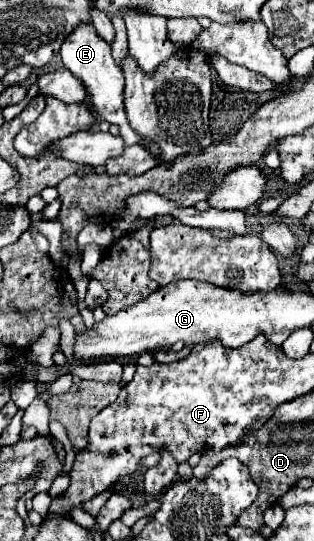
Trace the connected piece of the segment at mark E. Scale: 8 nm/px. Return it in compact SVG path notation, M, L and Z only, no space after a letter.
M81 24L79 28L75 28L75 32L71 32L71 36L67 36L67 40L63 40L59 54L61 54L65 68L71 70L75 76L79 76L79 80L85 84L85 88L89 92L87 98L93 104L97 116L107 120L109 124L118 125L120 136L126 145L140 143L141 136L130 127L125 108L123 108L123 70L115 64L115 60L111 56L111 46L105 40L101 40L101 36L95 32L93 24Z

